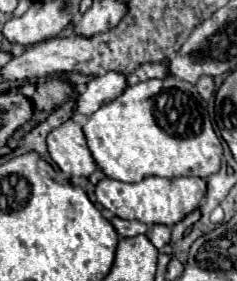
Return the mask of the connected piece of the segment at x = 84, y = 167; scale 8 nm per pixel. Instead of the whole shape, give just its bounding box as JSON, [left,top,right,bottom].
[48,120,98,176]

